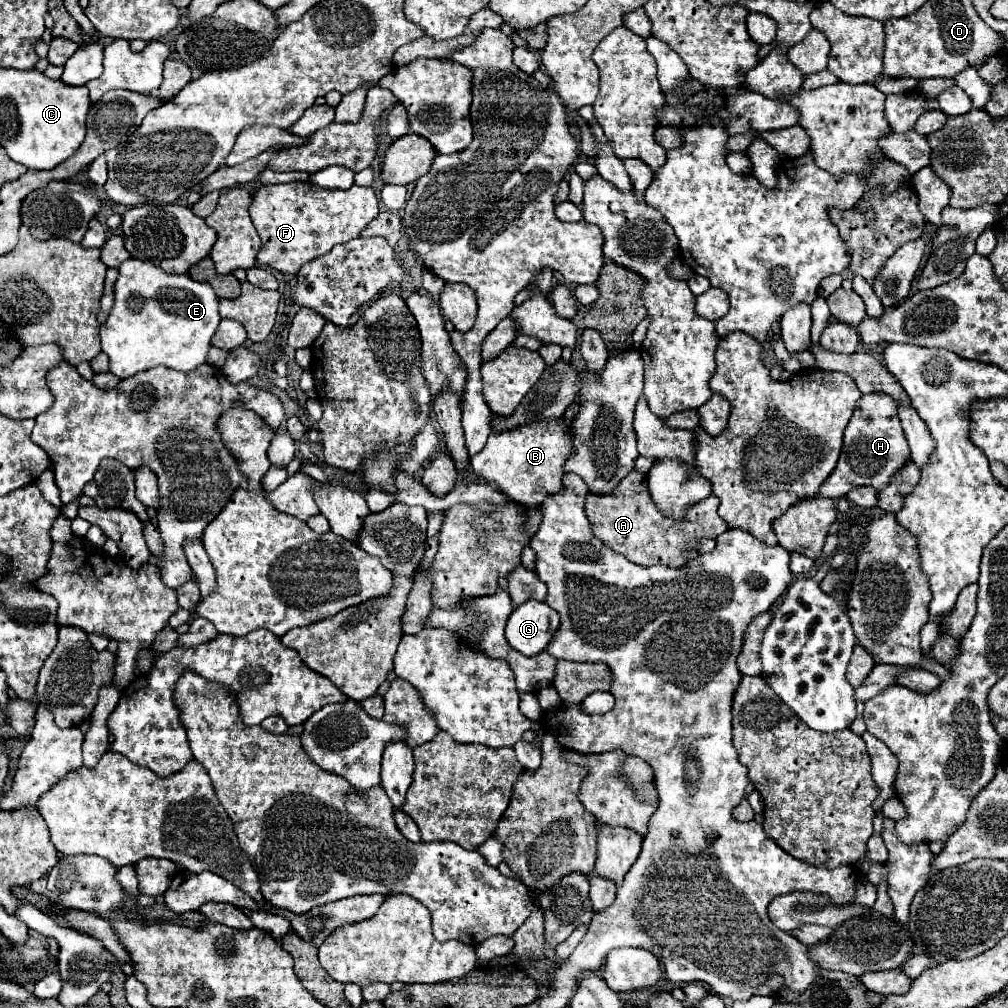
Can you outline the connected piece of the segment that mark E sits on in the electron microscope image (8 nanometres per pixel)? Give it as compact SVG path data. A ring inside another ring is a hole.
M140 259L124 261L118 271L116 301L106 325L100 327L102 351L110 357L110 371L126 379L156 365L184 371L206 363L210 341L220 323L218 297L212 287L188 275L164 273Z

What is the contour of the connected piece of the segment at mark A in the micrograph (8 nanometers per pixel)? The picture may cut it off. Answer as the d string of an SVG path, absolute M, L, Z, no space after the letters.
M632 471L618 483L618 487L610 495L604 495L604 497L588 495L586 517L592 525L594 535L606 545L610 545L614 551L622 553L628 561L644 565L644 567L656 565L656 563L680 567L686 563L684 551L696 549L698 539L718 537L720 533L728 529L726 521L722 521L720 515L716 513L718 505L720 505L720 499L710 495L704 501L692 505L682 521L672 521L656 509L648 493L646 475Z

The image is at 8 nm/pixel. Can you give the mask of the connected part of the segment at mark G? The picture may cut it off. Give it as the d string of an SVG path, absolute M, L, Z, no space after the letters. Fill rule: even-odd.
M530 599L518 605L508 617L506 639L516 651L536 655L546 649L558 625L560 617L552 607Z

